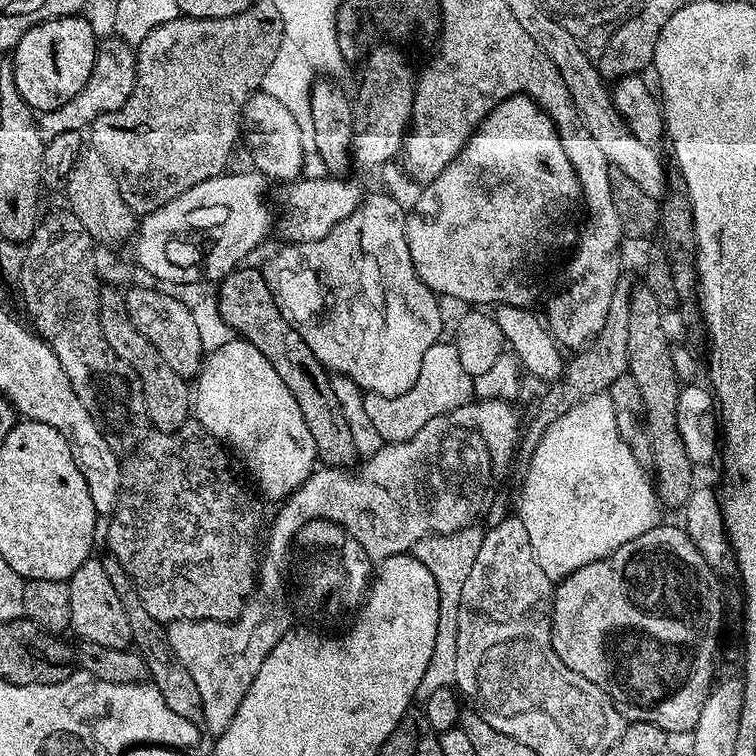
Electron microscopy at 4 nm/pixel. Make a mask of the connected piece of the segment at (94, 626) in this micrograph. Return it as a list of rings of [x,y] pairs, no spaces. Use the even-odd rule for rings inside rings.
[[[90,558],[82,562],[66,583],[70,590],[70,628],[73,633],[77,632],[80,640],[98,642],[98,646],[111,648],[127,648],[132,644],[130,618],[126,618],[122,598],[118,598],[110,574],[106,574],[103,559]]]

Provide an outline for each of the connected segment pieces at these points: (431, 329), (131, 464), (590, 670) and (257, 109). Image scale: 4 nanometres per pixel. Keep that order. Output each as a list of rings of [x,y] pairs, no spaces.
[[[384,190],[374,193],[373,196],[365,195],[361,199],[358,210],[354,210],[350,218],[338,222],[338,226],[334,226],[334,230],[330,230],[326,238],[318,238],[318,242],[285,243],[284,249],[269,262],[268,268],[266,267],[268,285],[272,291],[272,297],[276,300],[278,310],[282,310],[282,314],[298,330],[298,334],[302,334],[306,346],[314,350],[318,362],[322,362],[322,366],[329,373],[349,376],[365,393],[373,392],[384,396],[406,394],[406,390],[410,390],[410,386],[418,382],[418,370],[422,370],[422,358],[426,355],[426,350],[430,350],[430,346],[434,346],[441,339],[440,331],[444,328],[444,320],[440,317],[439,302],[441,301],[437,293],[426,287],[420,275],[414,270],[414,262],[410,258],[410,246],[406,238],[408,229],[406,208],[403,208],[402,204],[399,199]]]
[[[198,422],[183,424],[173,432],[149,431],[138,447],[120,465],[120,497],[116,503],[108,524],[107,551],[126,570],[142,598],[142,606],[150,613],[150,618],[167,626],[176,620],[239,620],[246,601],[254,591],[258,580],[258,548],[256,552],[256,531],[260,528],[260,508],[252,497],[253,489],[243,484],[236,477],[232,464],[228,461],[229,453],[225,445],[211,436]]]
[[[661,522],[646,530],[646,534],[630,538],[630,542],[618,546],[618,550],[614,550],[606,558],[574,570],[555,585],[552,597],[552,645],[558,658],[562,658],[562,662],[566,662],[570,670],[578,670],[582,678],[590,678],[594,686],[598,686],[612,699],[625,721],[654,722],[654,726],[669,734],[691,733],[698,722],[698,714],[702,714],[702,706],[706,706],[706,698],[714,687],[712,675],[716,672],[716,647],[720,644],[720,627],[724,624],[724,596],[720,593],[720,583],[721,577],[709,566],[683,527],[676,525],[675,528],[672,524]]]
[[[257,90],[248,97],[248,102],[244,106],[243,123],[246,125],[246,140],[248,136],[248,152],[252,155],[255,171],[259,172],[269,181],[284,180],[291,182],[301,175],[304,168],[306,153],[302,150],[302,132],[298,130],[298,122],[294,122],[294,117],[290,115],[290,110],[278,102],[278,98],[270,98],[263,90]]]

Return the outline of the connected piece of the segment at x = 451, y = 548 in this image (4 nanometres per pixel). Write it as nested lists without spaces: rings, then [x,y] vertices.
[[[473,526],[461,532],[453,532],[450,536],[435,534],[422,538],[410,549],[410,555],[434,574],[434,582],[440,595],[438,612],[438,638],[434,642],[434,654],[430,654],[430,663],[426,665],[426,674],[422,674],[422,682],[418,682],[416,700],[422,702],[434,694],[434,690],[449,687],[456,678],[458,662],[458,606],[462,602],[462,586],[466,586],[466,574],[470,574],[470,566],[474,566],[474,558],[480,549],[481,529]]]

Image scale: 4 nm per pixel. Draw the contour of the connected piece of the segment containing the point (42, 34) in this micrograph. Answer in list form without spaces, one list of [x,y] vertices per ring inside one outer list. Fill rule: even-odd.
[[[79,15],[63,16],[34,26],[17,42],[10,56],[16,95],[26,98],[40,114],[70,102],[70,98],[86,86],[94,70],[97,43],[98,37],[88,20]]]

